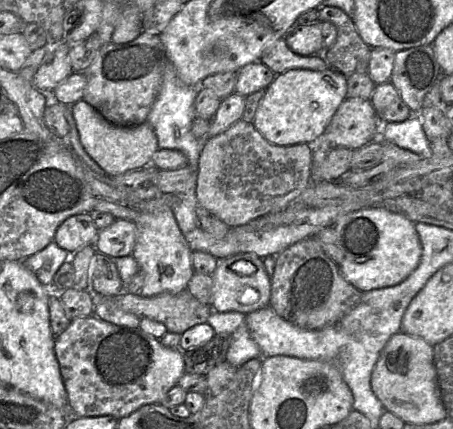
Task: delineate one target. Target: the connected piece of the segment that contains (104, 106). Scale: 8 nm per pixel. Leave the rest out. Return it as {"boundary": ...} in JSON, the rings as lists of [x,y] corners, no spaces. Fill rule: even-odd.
{"boundary":[[[142,31],[128,43],[109,42],[83,72],[87,78],[83,101],[91,105],[109,123],[130,127],[147,121],[159,93],[169,63],[165,46],[156,33]]]}

